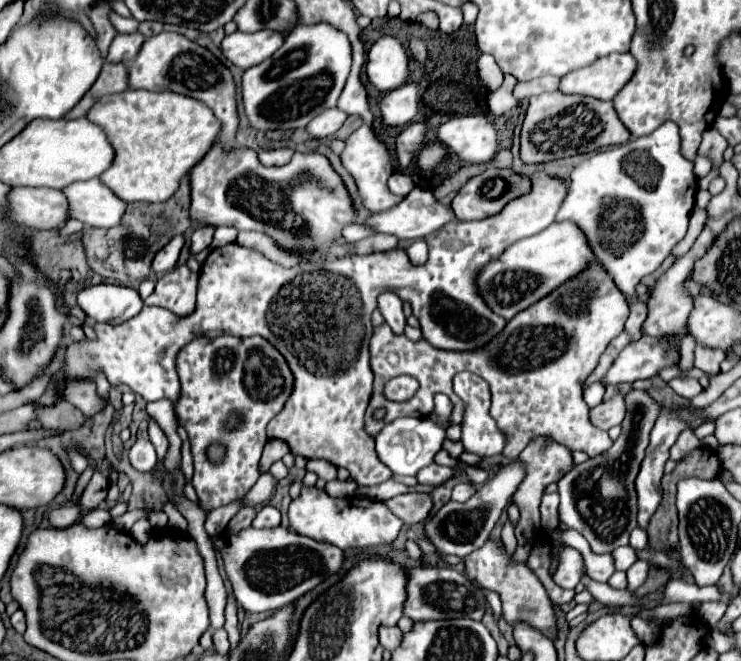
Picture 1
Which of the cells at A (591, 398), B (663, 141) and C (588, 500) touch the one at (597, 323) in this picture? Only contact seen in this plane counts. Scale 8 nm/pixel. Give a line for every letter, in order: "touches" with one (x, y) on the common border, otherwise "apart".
A: touches (584, 399)
B: touches (613, 281)
C: touches (603, 453)

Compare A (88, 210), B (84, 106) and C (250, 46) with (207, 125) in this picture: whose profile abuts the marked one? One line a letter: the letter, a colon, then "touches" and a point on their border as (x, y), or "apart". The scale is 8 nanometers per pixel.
A: touches (113, 190)
B: touches (106, 95)
C: apart

